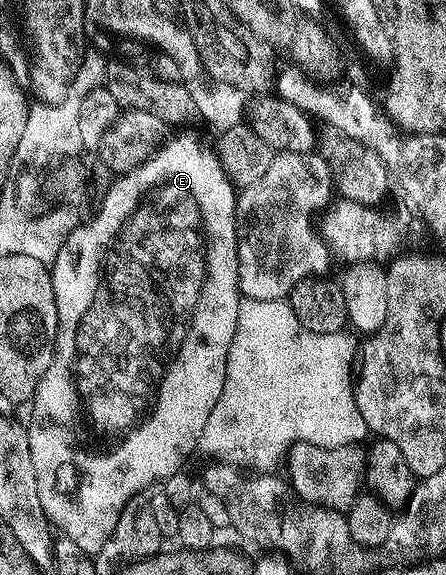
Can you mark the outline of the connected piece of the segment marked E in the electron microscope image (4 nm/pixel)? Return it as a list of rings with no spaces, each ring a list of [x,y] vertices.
[[[191,140],[185,141],[184,144],[164,143],[155,157],[140,165],[134,172],[124,173],[118,178],[112,179],[111,188],[102,195],[103,205],[100,206],[99,213],[84,228],[83,225],[77,226],[71,231],[69,238],[65,238],[57,258],[50,265],[53,294],[57,302],[59,333],[55,336],[55,357],[53,362],[49,366],[49,370],[45,370],[45,374],[35,391],[35,399],[30,401],[29,404],[29,409],[31,408],[31,424],[28,423],[26,425],[27,437],[29,438],[29,454],[33,454],[33,470],[37,474],[37,494],[41,494],[41,510],[62,535],[68,536],[73,542],[77,542],[77,546],[81,546],[81,550],[85,553],[94,554],[101,550],[101,546],[105,546],[105,542],[113,534],[113,530],[117,526],[117,518],[121,518],[121,510],[125,510],[125,502],[129,502],[129,498],[146,493],[156,486],[162,485],[163,481],[186,465],[183,463],[186,462],[187,455],[191,451],[194,453],[198,449],[201,430],[205,430],[205,422],[209,422],[209,414],[213,414],[213,406],[217,406],[217,398],[221,398],[221,390],[225,386],[227,355],[229,354],[229,346],[233,342],[233,334],[237,330],[237,310],[241,299],[239,291],[239,263],[237,262],[237,238],[235,237],[236,199],[237,189],[220,170],[214,151],[207,149],[206,152],[201,145],[194,144]]]

